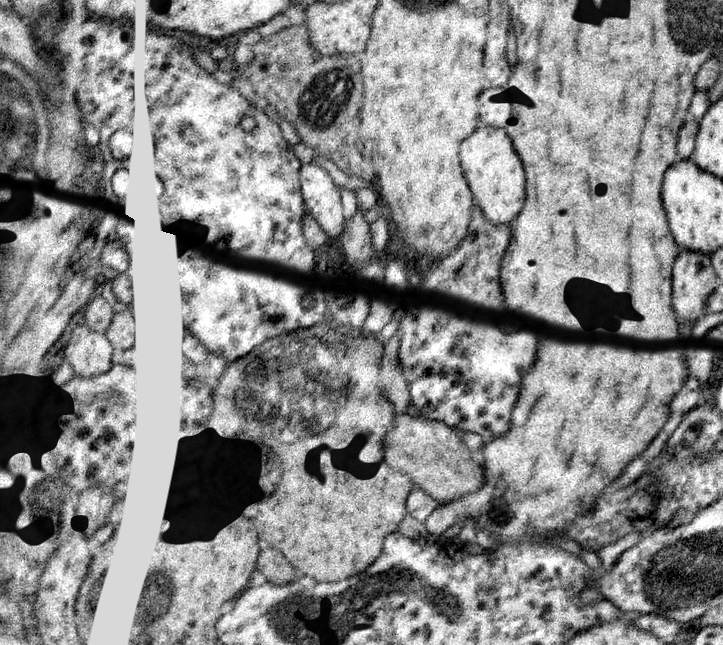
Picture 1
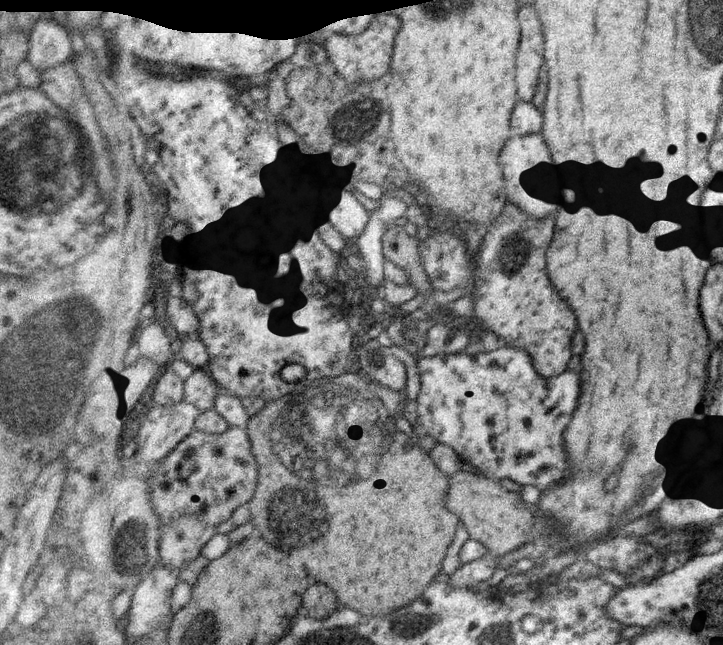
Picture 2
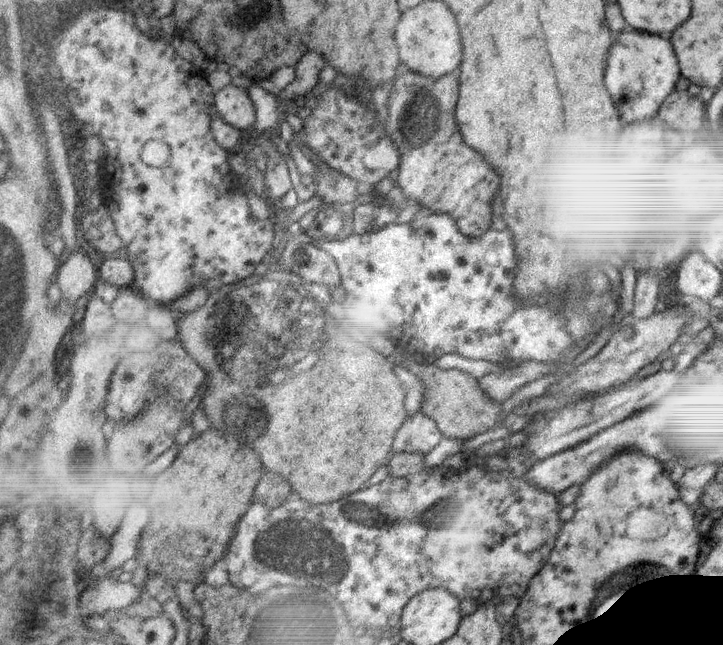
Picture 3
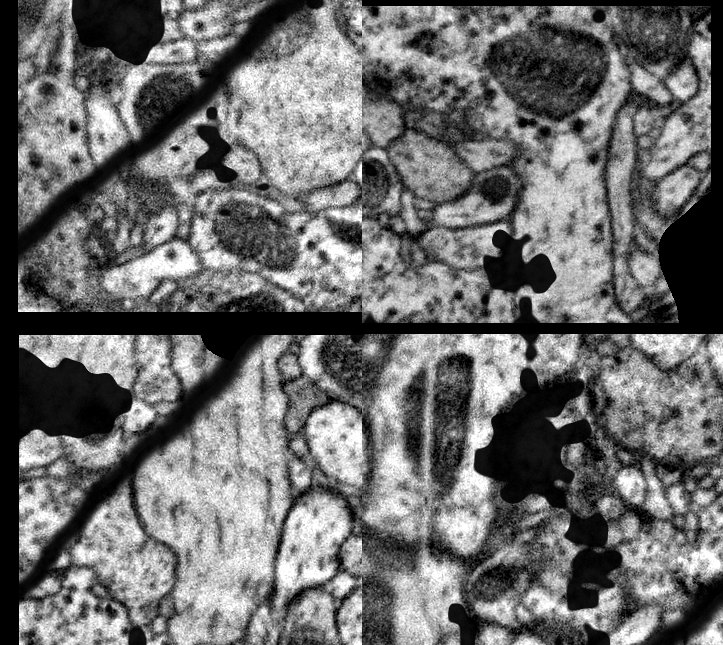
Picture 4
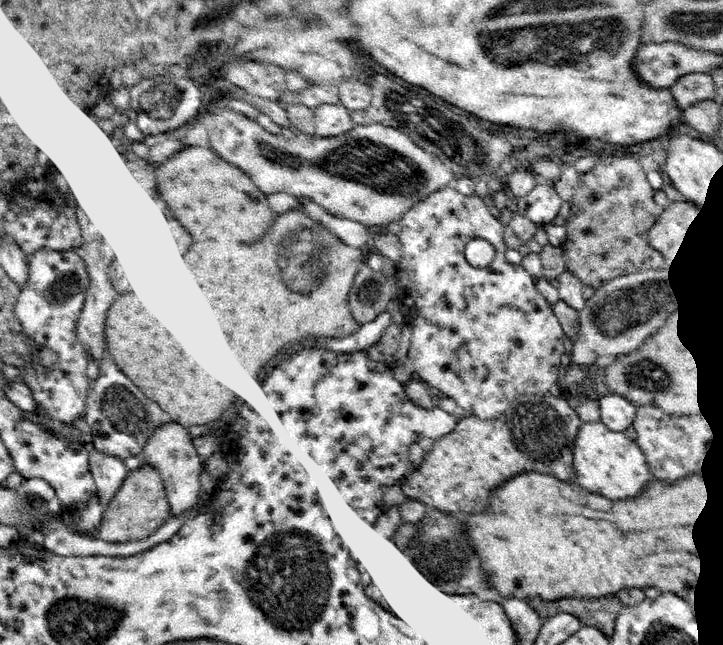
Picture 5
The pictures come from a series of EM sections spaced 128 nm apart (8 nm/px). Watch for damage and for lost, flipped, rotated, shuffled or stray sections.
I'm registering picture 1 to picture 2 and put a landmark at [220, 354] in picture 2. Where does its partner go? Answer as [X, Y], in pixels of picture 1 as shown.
[192, 292]

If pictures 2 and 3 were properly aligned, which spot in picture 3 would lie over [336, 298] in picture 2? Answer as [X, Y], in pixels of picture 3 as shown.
[251, 199]

